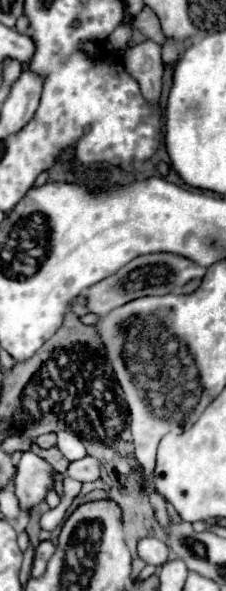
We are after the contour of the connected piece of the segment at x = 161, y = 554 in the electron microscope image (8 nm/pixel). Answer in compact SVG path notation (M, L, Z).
M146 537L138 543L138 555L148 563L148 565L164 565L168 561L168 547L156 537Z

